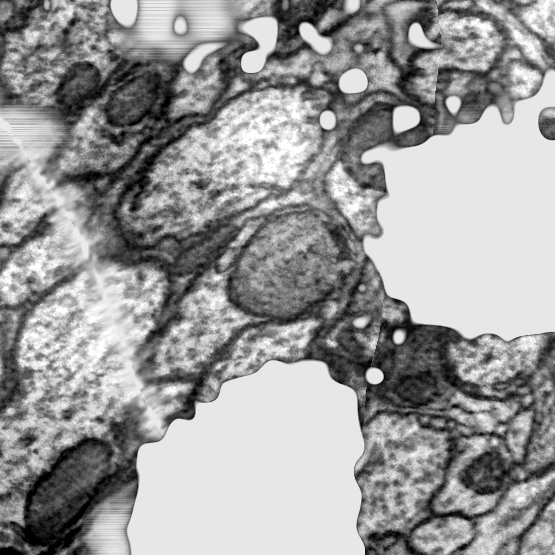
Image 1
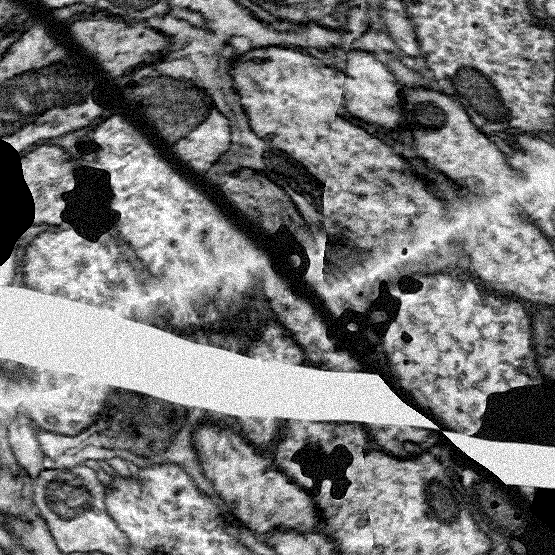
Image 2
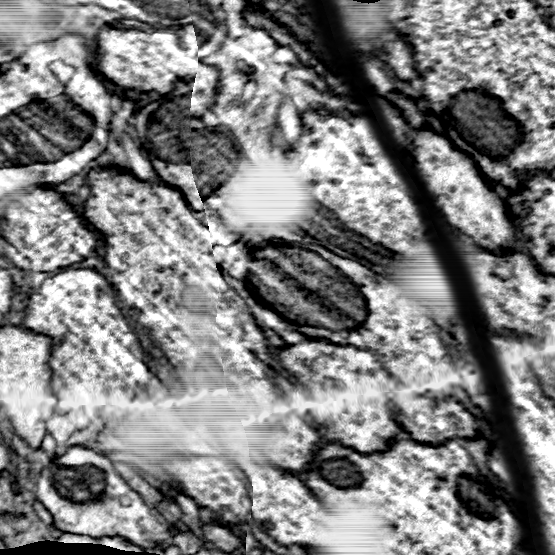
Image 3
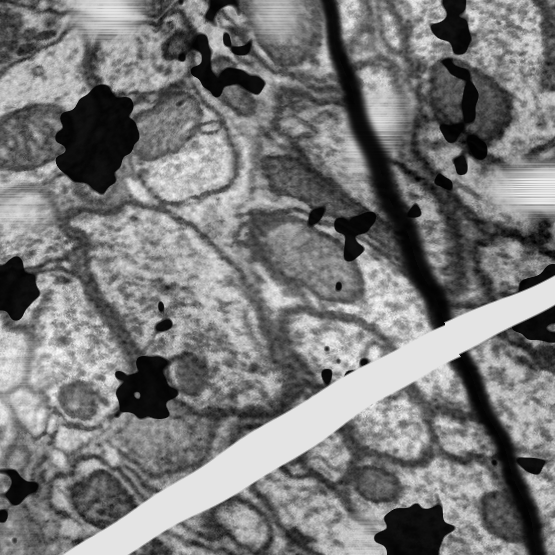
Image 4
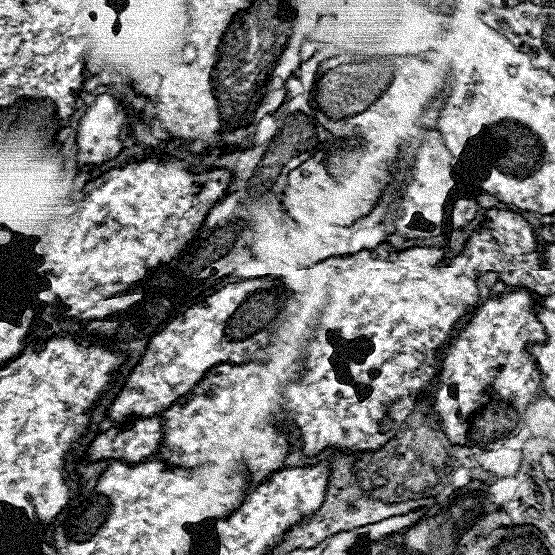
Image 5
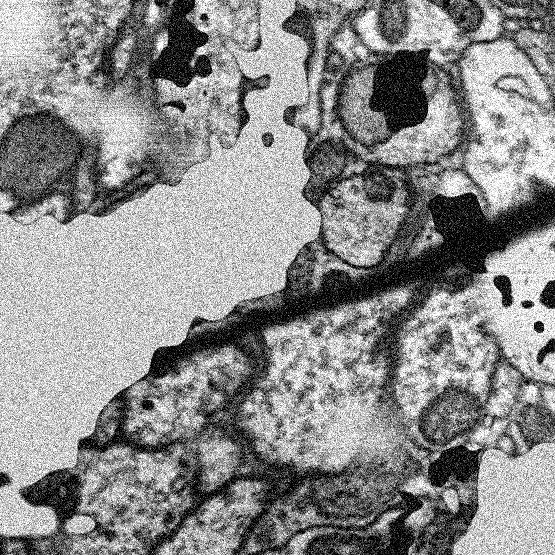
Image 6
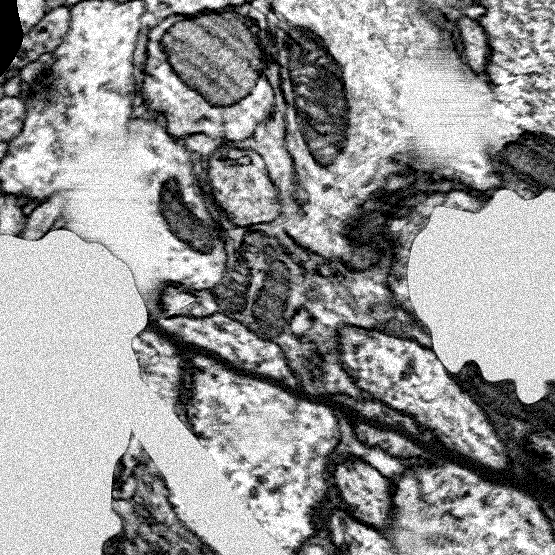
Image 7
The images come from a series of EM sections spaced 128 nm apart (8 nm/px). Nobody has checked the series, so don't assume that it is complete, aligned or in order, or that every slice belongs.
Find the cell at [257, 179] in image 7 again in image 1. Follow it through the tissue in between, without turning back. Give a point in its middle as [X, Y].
[371, 212]

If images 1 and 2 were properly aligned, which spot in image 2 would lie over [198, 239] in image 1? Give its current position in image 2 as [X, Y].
[342, 244]

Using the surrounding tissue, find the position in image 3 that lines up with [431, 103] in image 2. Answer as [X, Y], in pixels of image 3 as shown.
[416, 122]

